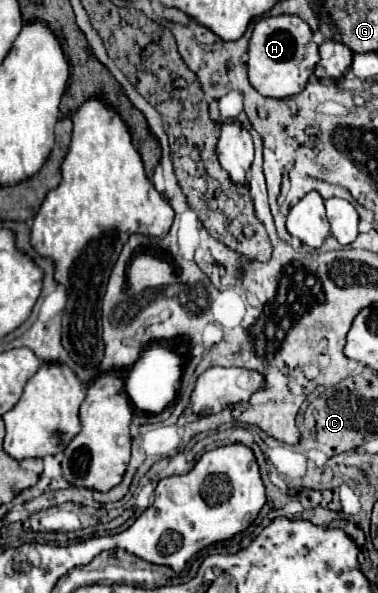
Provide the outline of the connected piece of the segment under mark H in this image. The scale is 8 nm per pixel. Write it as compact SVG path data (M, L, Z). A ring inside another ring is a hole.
M266 16L256 22L248 48L248 78L262 96L290 98L300 94L314 74L318 62L318 42L314 40L314 32L302 18Z

